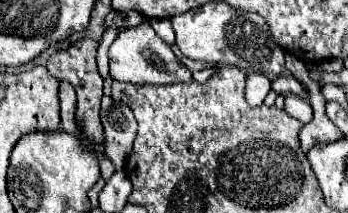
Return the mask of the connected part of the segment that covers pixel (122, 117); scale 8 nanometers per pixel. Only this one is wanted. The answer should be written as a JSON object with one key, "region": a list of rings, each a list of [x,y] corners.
{"region":[[[103,97],[101,123],[105,135],[105,153],[115,169],[123,169],[137,135],[137,123],[129,105],[119,103],[113,97]]]}

